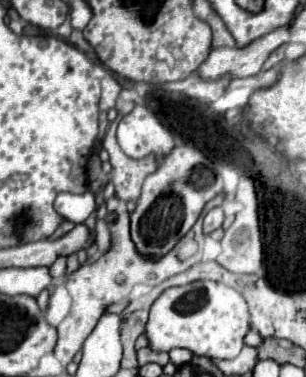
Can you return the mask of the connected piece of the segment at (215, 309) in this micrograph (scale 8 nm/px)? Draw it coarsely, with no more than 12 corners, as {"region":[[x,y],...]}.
{"region":[[196,281],[154,301],[154,351],[242,351],[250,313],[236,289]]}

